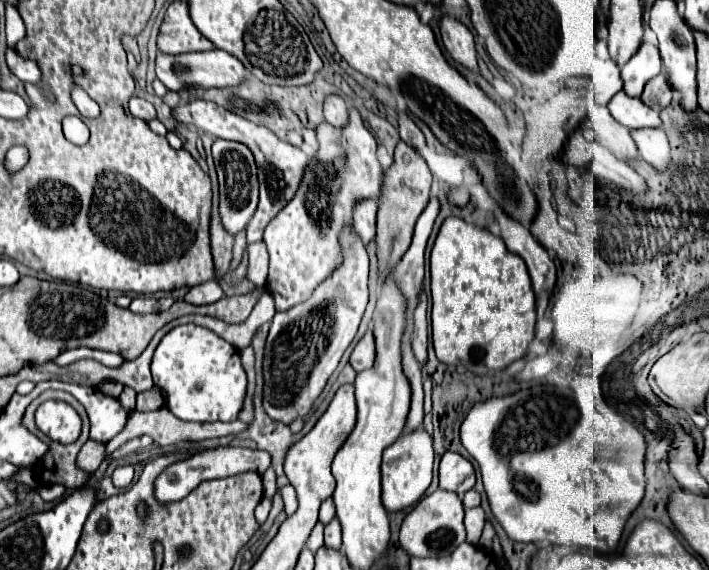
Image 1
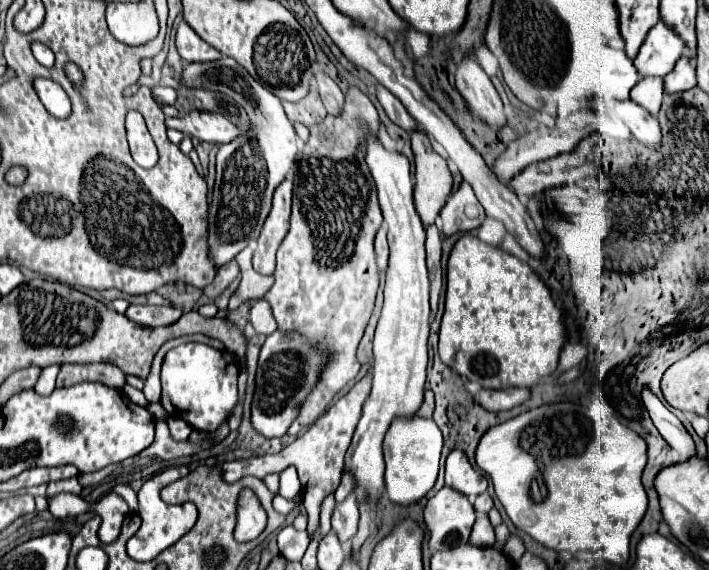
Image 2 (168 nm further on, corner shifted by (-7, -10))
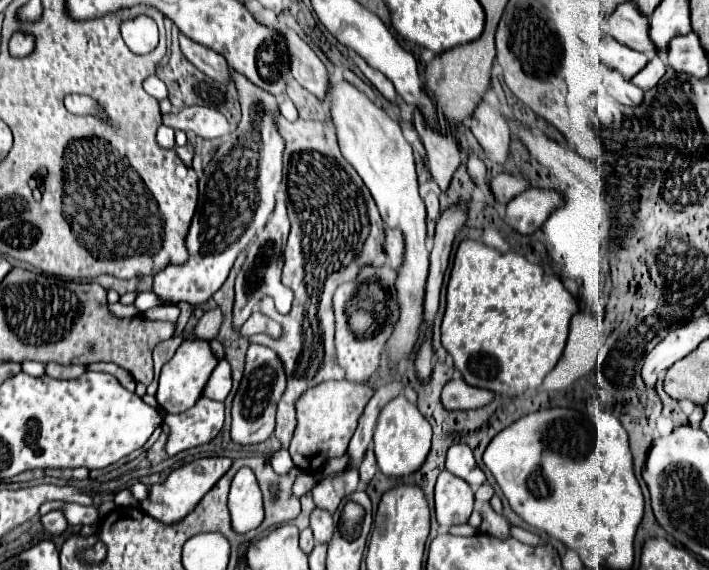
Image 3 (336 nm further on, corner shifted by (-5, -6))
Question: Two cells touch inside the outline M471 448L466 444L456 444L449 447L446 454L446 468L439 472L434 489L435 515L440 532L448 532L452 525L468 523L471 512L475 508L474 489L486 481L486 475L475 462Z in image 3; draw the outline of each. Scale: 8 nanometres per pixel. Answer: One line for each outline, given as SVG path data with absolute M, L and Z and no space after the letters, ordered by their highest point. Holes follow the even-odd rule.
M456 444L447 450L446 469L465 480L472 489L487 482L485 473L475 461L473 451L466 444Z
M446 468L439 472L436 482L434 507L440 532L448 532L452 525L468 523L476 506L474 489Z

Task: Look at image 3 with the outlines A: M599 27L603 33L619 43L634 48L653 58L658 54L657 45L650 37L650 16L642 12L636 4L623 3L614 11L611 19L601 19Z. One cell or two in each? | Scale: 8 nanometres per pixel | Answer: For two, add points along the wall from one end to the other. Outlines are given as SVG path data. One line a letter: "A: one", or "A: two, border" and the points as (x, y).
A: one

